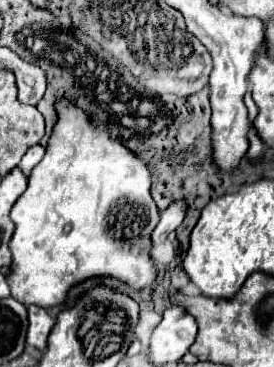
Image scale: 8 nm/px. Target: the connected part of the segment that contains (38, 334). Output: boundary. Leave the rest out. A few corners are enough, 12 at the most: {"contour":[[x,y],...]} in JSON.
{"contour":[[29,305],[27,343],[45,351],[55,325],[49,311]]}

